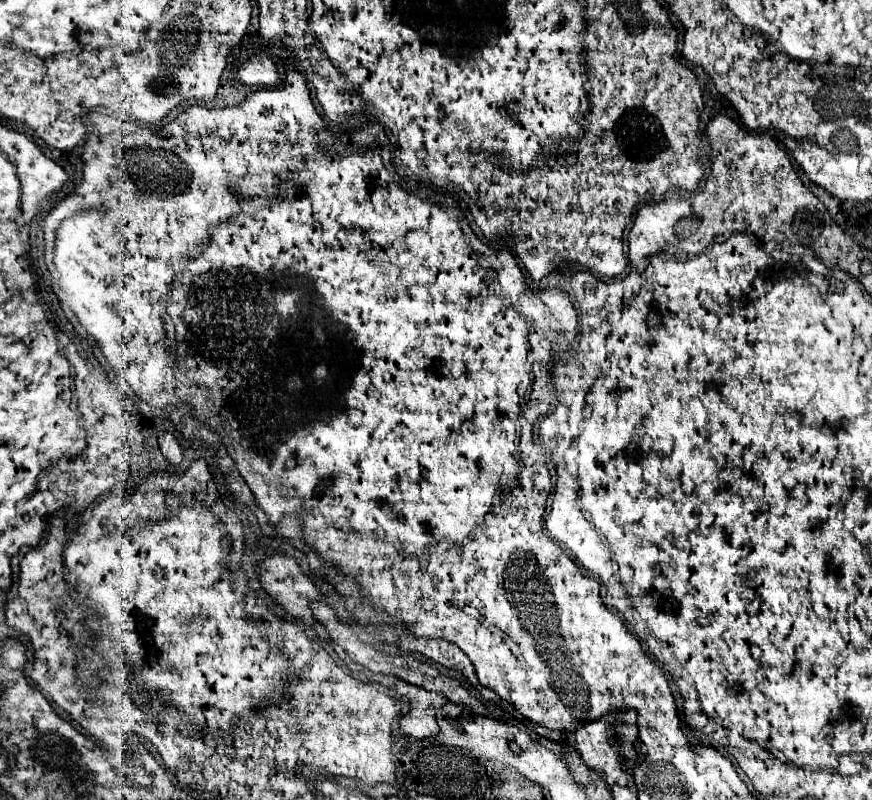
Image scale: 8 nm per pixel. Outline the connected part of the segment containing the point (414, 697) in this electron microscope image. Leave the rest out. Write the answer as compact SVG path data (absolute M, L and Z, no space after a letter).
M401 679L393 681L393 691L405 697L411 705L399 723L405 735L415 737L415 739L425 739L425 737L433 737L435 733L439 733L437 711L447 703L443 695L419 689L415 685L407 685Z

